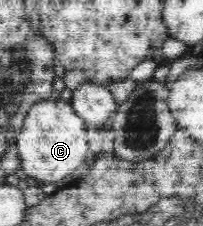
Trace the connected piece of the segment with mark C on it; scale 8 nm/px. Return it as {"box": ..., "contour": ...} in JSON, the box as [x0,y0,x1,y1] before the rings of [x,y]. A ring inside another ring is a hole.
{"box":[17,101,88,183],"contour":[[[42,101],[32,107],[32,111],[26,115],[22,131],[17,137],[18,153],[22,155],[21,168],[24,169],[27,177],[33,177],[38,183],[54,183],[76,171],[88,155],[88,138],[86,137],[87,125],[85,119],[79,116],[76,111],[72,111],[70,103],[64,101]]]}

